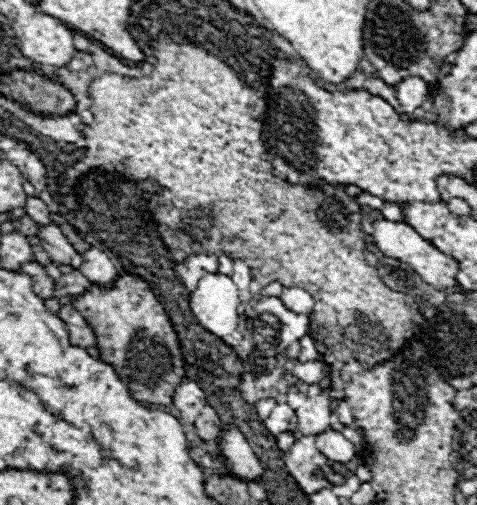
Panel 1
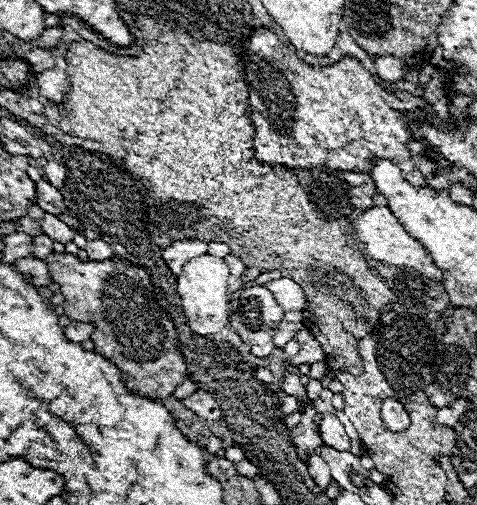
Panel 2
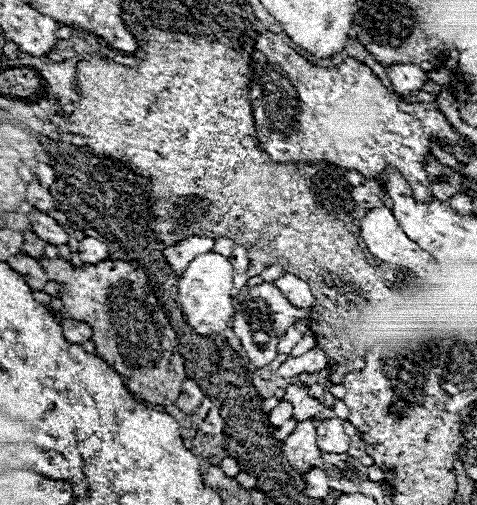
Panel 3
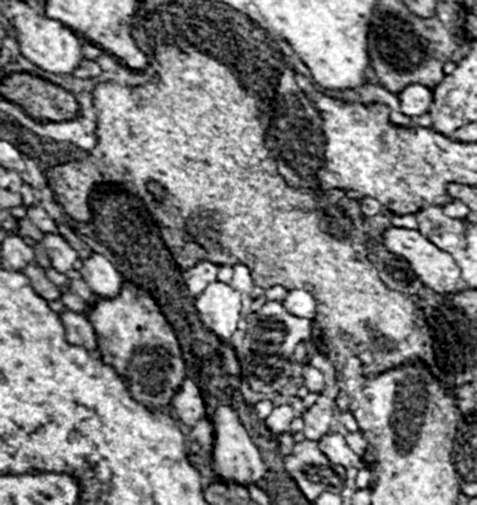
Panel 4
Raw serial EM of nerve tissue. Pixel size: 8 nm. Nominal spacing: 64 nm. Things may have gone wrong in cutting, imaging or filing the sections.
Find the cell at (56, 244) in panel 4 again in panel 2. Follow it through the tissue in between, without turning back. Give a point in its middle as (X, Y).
(52, 226)

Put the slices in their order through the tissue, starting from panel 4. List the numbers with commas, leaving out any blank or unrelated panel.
4, 1, 3, 2

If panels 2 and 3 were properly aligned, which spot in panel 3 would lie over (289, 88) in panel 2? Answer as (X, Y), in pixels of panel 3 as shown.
(286, 78)

